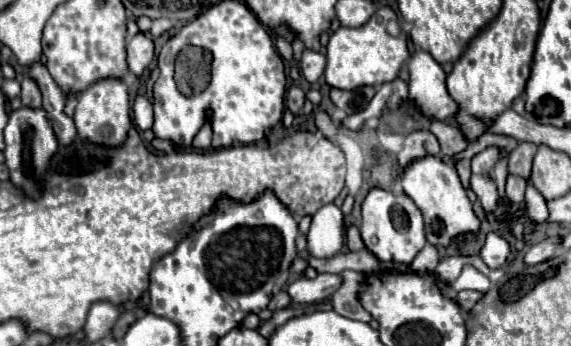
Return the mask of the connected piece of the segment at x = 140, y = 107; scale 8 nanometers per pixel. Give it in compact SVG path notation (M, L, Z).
M137 96L133 104L133 120L139 130L149 130L153 126L153 106L145 96Z

